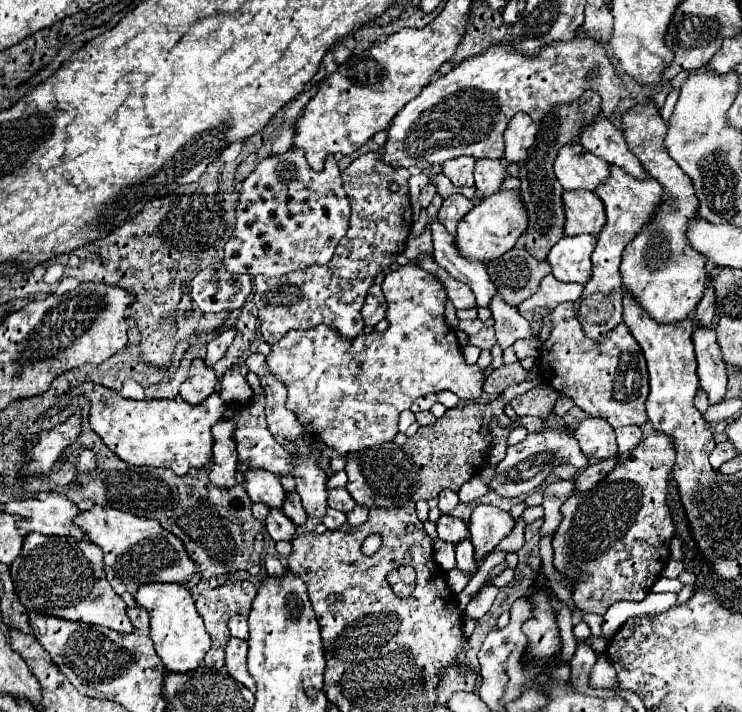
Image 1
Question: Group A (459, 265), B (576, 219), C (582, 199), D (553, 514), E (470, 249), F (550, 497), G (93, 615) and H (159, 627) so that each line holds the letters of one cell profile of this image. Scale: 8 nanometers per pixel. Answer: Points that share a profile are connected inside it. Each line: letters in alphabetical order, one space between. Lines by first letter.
A
B C
D F
E
G
H

